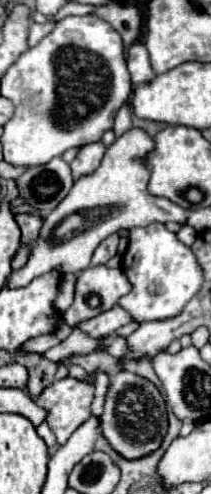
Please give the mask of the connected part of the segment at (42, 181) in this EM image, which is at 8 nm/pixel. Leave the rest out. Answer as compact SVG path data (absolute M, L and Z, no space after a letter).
M53 157L45 165L27 169L19 179L19 195L37 211L41 217L51 213L69 193L73 185L71 167L61 159Z

